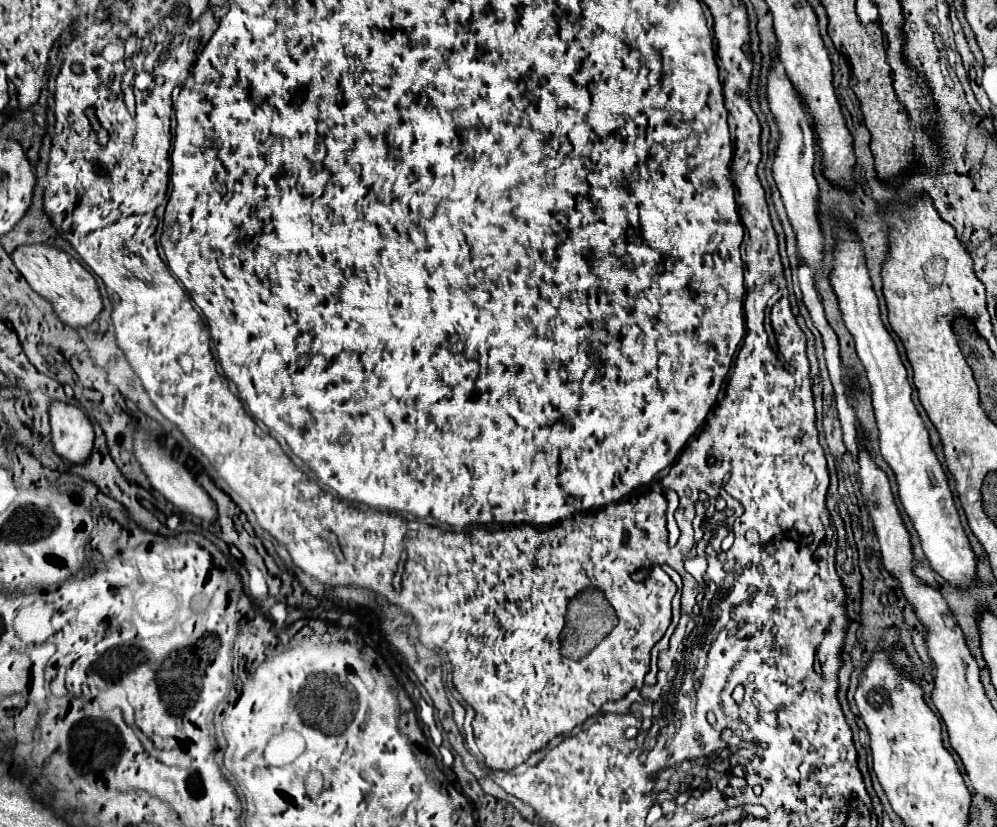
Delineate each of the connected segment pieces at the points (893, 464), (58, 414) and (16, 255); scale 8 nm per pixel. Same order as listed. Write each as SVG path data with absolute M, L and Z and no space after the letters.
M838 225L836 235L838 245L834 251L834 269L830 273L832 287L838 295L844 323L856 341L856 353L868 373L874 413L880 429L882 457L896 475L898 497L910 521L914 523L914 529L920 535L920 543L926 553L926 559L930 561L930 567L940 573L946 583L954 587L968 587L974 579L976 569L974 553L960 525L948 479L940 467L936 453L930 447L928 431L912 403L912 387L906 379L906 367L902 365L892 335L880 319L878 297L872 291L872 281L862 257L862 243L844 225Z
M54 401L50 405L50 427L54 449L62 459L88 463L94 447L94 429L84 411Z
M26 245L18 247L11 256L19 272L28 281L28 285L54 307L62 323L74 329L88 327L104 309L102 295L94 275L66 251L50 245Z

